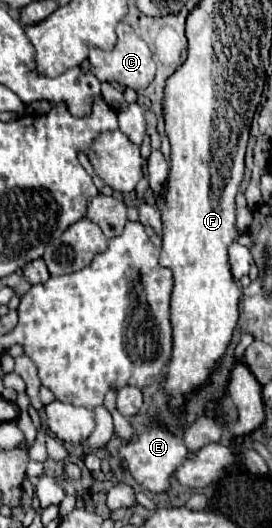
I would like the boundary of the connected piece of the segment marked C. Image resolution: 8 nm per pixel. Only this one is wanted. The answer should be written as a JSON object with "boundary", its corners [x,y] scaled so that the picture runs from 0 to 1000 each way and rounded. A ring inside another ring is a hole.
{"boundary":[[[441,44],[434,47],[434,81],[412,97],[368,97],[368,93],[331,93],[331,134],[368,150],[368,153],[397,153],[397,157],[434,157],[449,165],[478,165],[478,169],[537,169],[551,161],[551,153],[566,150],[574,138],[574,119],[559,112],[559,97],[551,89],[493,63],[493,55],[471,44]]]}

